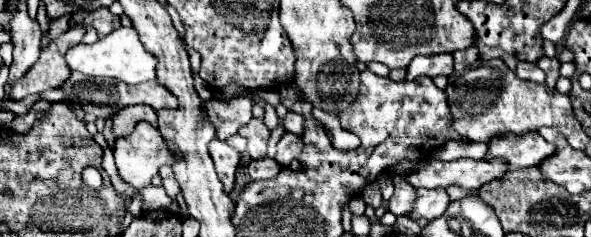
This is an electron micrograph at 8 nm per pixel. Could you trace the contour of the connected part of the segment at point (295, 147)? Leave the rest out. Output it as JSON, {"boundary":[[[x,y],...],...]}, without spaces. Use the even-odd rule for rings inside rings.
{"boundary":[[[284,133],[280,143],[278,143],[278,151],[276,151],[276,161],[282,165],[282,167],[288,167],[292,159],[296,159],[300,153],[302,153],[302,139],[294,133]]]}

